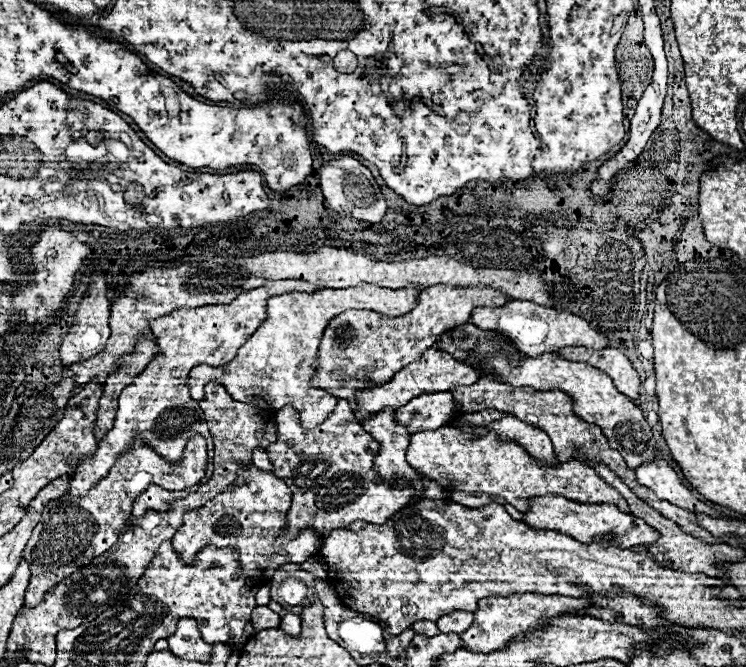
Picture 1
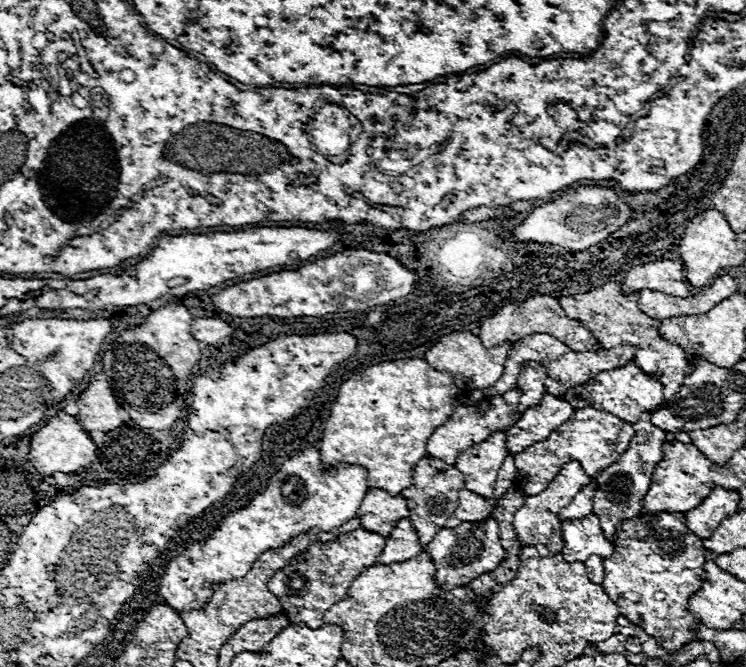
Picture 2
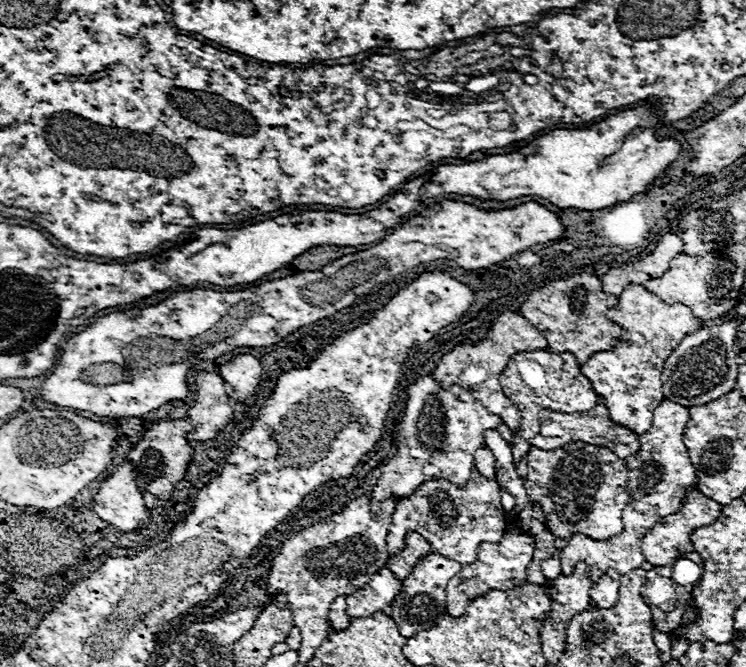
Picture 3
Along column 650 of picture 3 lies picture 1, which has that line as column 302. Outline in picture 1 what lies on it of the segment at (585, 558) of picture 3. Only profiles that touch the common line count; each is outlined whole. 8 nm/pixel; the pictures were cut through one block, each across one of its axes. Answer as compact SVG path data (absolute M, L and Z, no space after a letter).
M342 398L336 404L336 410L330 414L330 418L326 418L320 426L316 426L312 430L302 428L300 414L292 406L284 406L284 410L278 410L274 418L276 418L276 426L278 426L278 440L272 442L272 446L268 446L266 452L274 466L272 472L280 480L284 480L288 484L288 488L292 490L292 506L288 510L288 528L286 528L288 532L282 534L280 540L294 538L306 526L312 526L316 530L318 538L324 540L332 530L348 526L356 520L380 524L380 522L386 522L392 514L396 514L396 510L400 510L412 502L416 490L412 490L412 486L408 486L408 480L398 478L396 484L388 484L388 482L382 482L376 472L370 472L374 468L376 454L380 452L380 442L376 442L368 432L364 432L364 428L354 420L354 412L352 412L348 400Z

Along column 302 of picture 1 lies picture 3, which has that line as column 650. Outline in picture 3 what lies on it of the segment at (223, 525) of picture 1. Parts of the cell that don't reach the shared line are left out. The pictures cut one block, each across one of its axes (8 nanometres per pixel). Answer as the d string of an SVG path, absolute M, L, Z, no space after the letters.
M688 490L688 496L680 508L680 512L676 516L668 516L668 518L662 518L660 522L656 522L656 526L652 526L652 530L644 536L644 542L642 542L642 552L646 556L646 560L654 566L668 566L668 564L674 564L680 556L688 554L688 552L694 552L694 546L692 546L692 540L690 540L690 534L692 530L700 528L700 526L708 526L712 522L716 522L716 518L720 516L720 510L722 506L710 498L706 498L704 494L700 494L698 490Z

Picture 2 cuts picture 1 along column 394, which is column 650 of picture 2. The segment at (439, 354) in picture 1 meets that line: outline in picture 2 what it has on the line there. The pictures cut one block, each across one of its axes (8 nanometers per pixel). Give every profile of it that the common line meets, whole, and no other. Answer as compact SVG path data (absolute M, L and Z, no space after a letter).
M628 362L626 366L602 372L600 376L588 380L582 386L574 386L572 390L568 390L564 396L564 400L568 400L572 404L574 410L578 408L586 408L592 406L596 410L604 410L604 412L612 412L618 418L626 420L626 422L636 422L640 418L640 414L656 408L658 404L664 402L662 396L662 382L660 382L660 374L646 374L642 372L634 362Z

